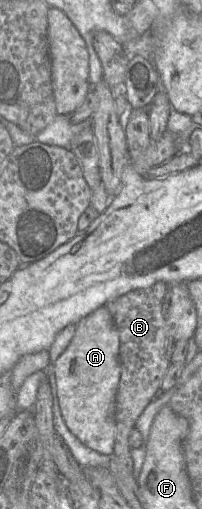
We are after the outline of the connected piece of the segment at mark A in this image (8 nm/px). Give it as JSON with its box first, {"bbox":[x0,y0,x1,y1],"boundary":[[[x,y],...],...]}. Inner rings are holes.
{"bbox":[52,306,121,455],"boundary":[[[102,306],[77,323],[67,349],[52,364],[65,425],[84,445],[104,455],[114,453],[115,403],[121,374],[119,345],[113,318]]]}

